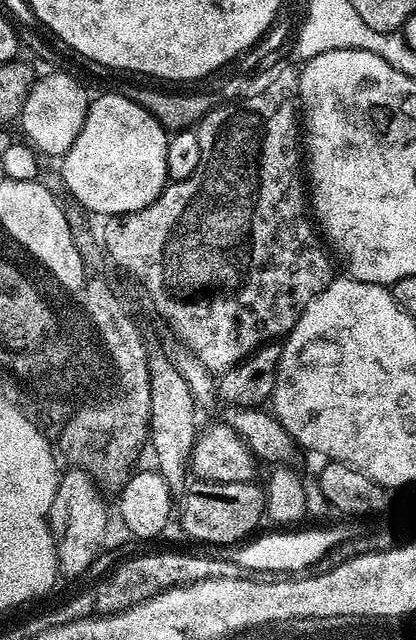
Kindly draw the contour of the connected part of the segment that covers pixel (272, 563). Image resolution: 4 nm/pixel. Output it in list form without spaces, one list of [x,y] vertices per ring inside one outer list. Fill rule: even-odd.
[[[344,520],[342,524],[330,526],[324,530],[273,530],[258,538],[253,537],[245,544],[197,542],[193,547],[193,555],[208,560],[230,561],[242,570],[259,574],[258,572],[286,572],[285,574],[298,574],[309,569],[309,566],[320,560],[332,547],[361,537],[369,533],[369,525],[354,520]],[[256,538],[256,539],[255,539]],[[246,545],[246,546],[244,546]]]

